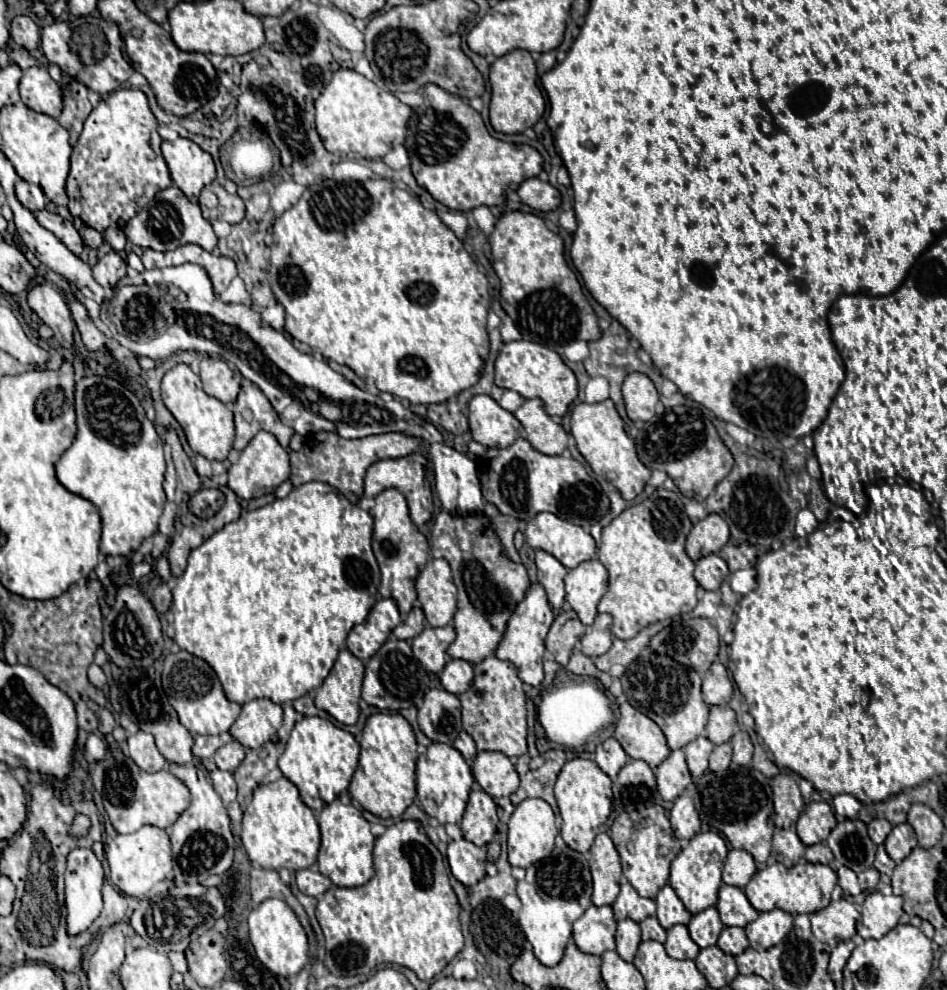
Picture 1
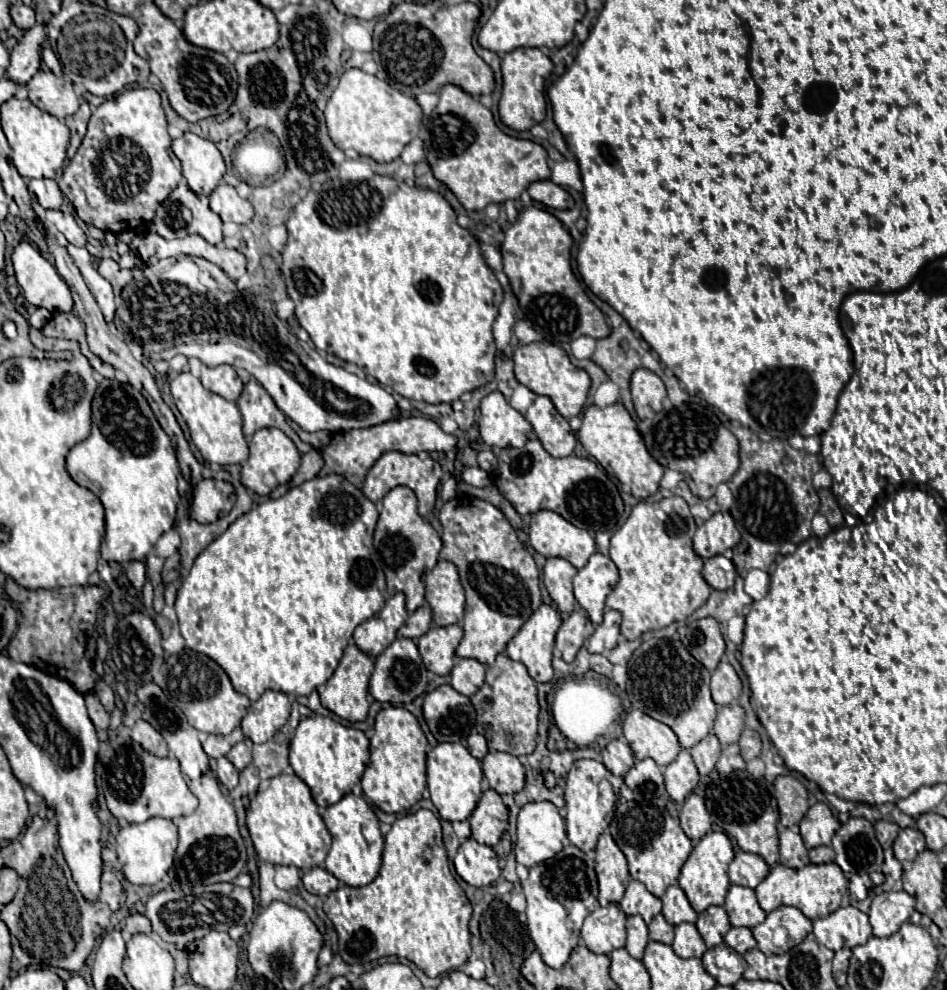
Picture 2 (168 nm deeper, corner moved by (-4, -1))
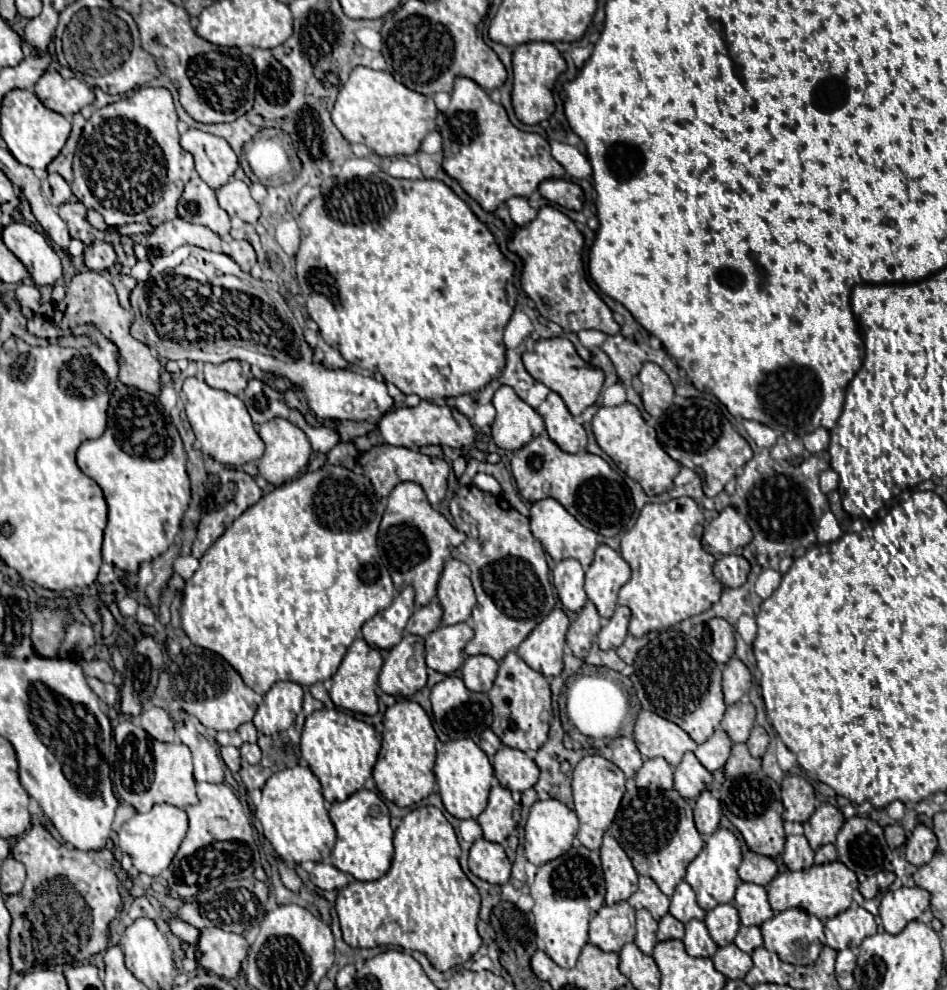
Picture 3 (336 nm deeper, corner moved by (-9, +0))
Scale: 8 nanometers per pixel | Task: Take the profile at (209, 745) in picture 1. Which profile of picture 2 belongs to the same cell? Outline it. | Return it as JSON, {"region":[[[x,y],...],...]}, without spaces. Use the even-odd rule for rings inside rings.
{"region":[[[234,729],[229,735],[207,735],[203,749],[211,759],[219,759],[226,756],[231,747],[239,742],[246,742],[245,735],[241,733],[241,729]]]}

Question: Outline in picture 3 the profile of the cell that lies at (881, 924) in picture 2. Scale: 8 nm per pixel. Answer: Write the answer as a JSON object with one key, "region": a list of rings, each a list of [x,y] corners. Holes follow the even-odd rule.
{"region":[[[898,888],[888,892],[880,904],[880,918],[890,934],[898,934],[908,922],[916,920],[930,906],[930,894],[924,888]]]}

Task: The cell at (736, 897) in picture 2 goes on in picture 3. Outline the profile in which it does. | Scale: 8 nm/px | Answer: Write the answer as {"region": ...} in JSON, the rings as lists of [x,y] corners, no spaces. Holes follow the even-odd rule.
{"region":[[[740,882],[738,884],[734,906],[740,912],[740,922],[744,926],[760,926],[768,918],[774,916],[772,908],[768,904],[766,888],[764,886],[756,886],[752,882]]]}

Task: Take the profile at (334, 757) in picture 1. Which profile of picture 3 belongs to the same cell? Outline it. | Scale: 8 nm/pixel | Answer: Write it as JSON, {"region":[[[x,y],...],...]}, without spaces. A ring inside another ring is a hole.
{"region":[[[316,710],[306,718],[302,730],[302,758],[308,762],[310,770],[322,784],[322,794],[328,802],[342,802],[356,790],[364,788],[366,778],[372,774],[372,768],[378,758],[382,744],[382,734],[374,726],[356,720],[354,716],[342,710]]]}

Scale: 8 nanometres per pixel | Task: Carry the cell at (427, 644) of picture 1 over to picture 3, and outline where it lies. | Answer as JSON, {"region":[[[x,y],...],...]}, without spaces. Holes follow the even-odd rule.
{"region":[[[460,622],[454,626],[440,626],[426,640],[426,664],[428,668],[452,674],[464,664],[464,646],[472,638],[472,628],[468,622]]]}

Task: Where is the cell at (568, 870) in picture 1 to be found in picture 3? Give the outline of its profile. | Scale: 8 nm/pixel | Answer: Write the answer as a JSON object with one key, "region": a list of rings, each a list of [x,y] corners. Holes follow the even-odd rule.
{"region":[[[580,844],[560,858],[542,864],[530,884],[530,894],[534,898],[532,912],[536,916],[534,928],[538,948],[544,950],[560,968],[576,966],[580,950],[588,942],[588,922],[604,906],[606,886],[598,850],[588,850]]]}

